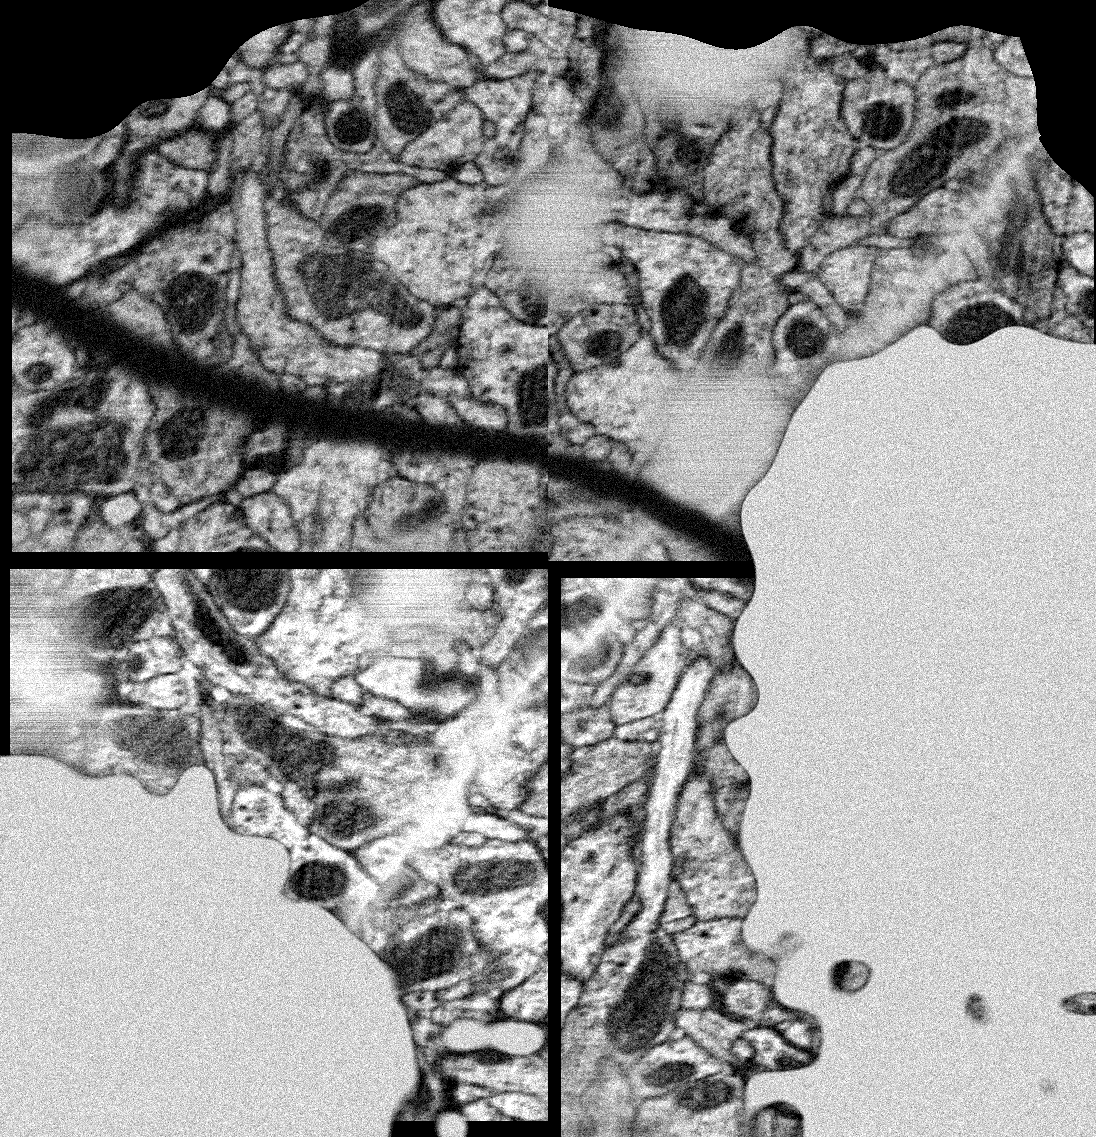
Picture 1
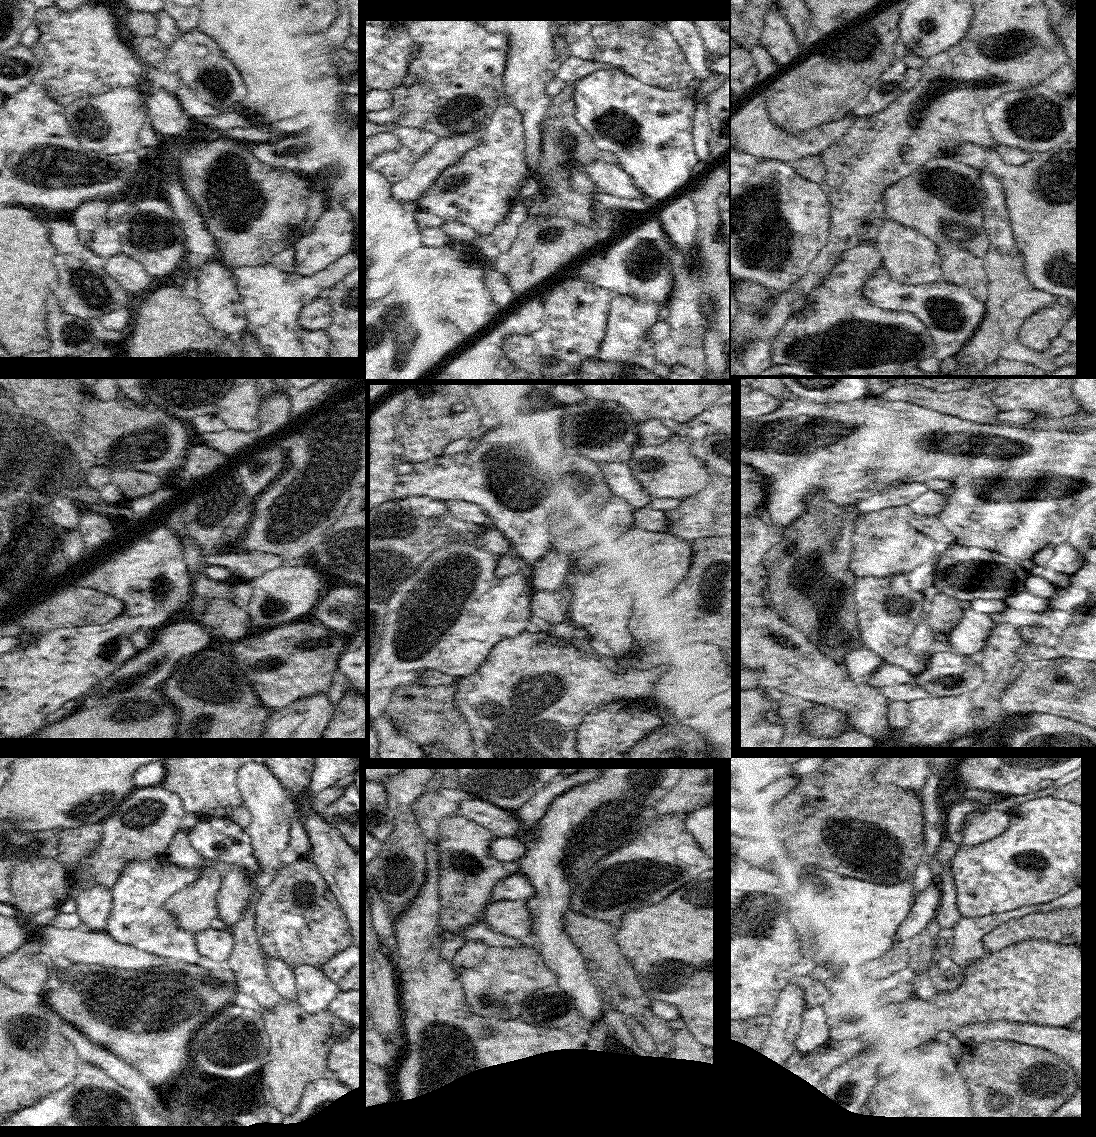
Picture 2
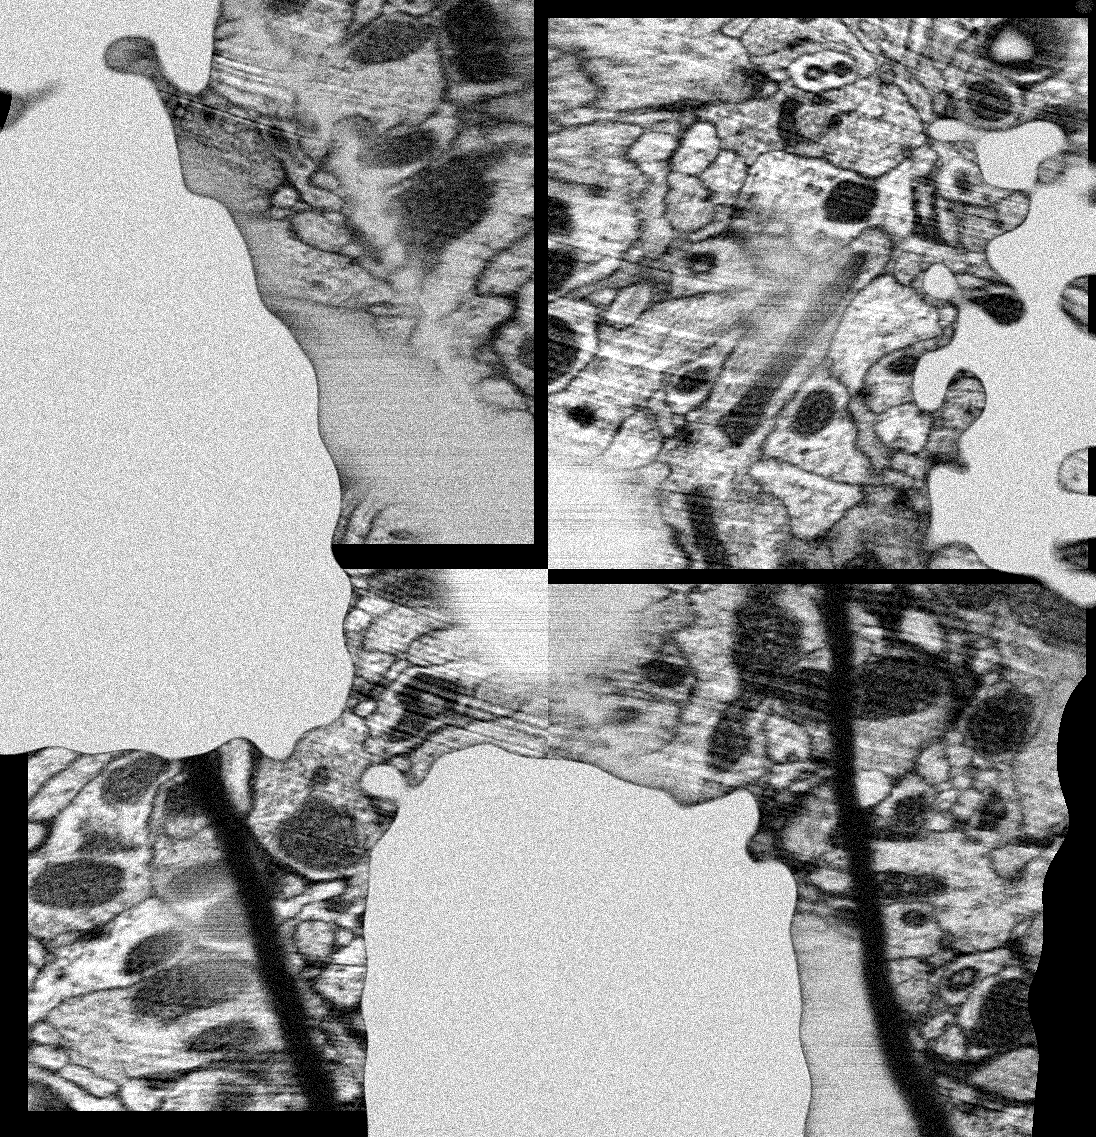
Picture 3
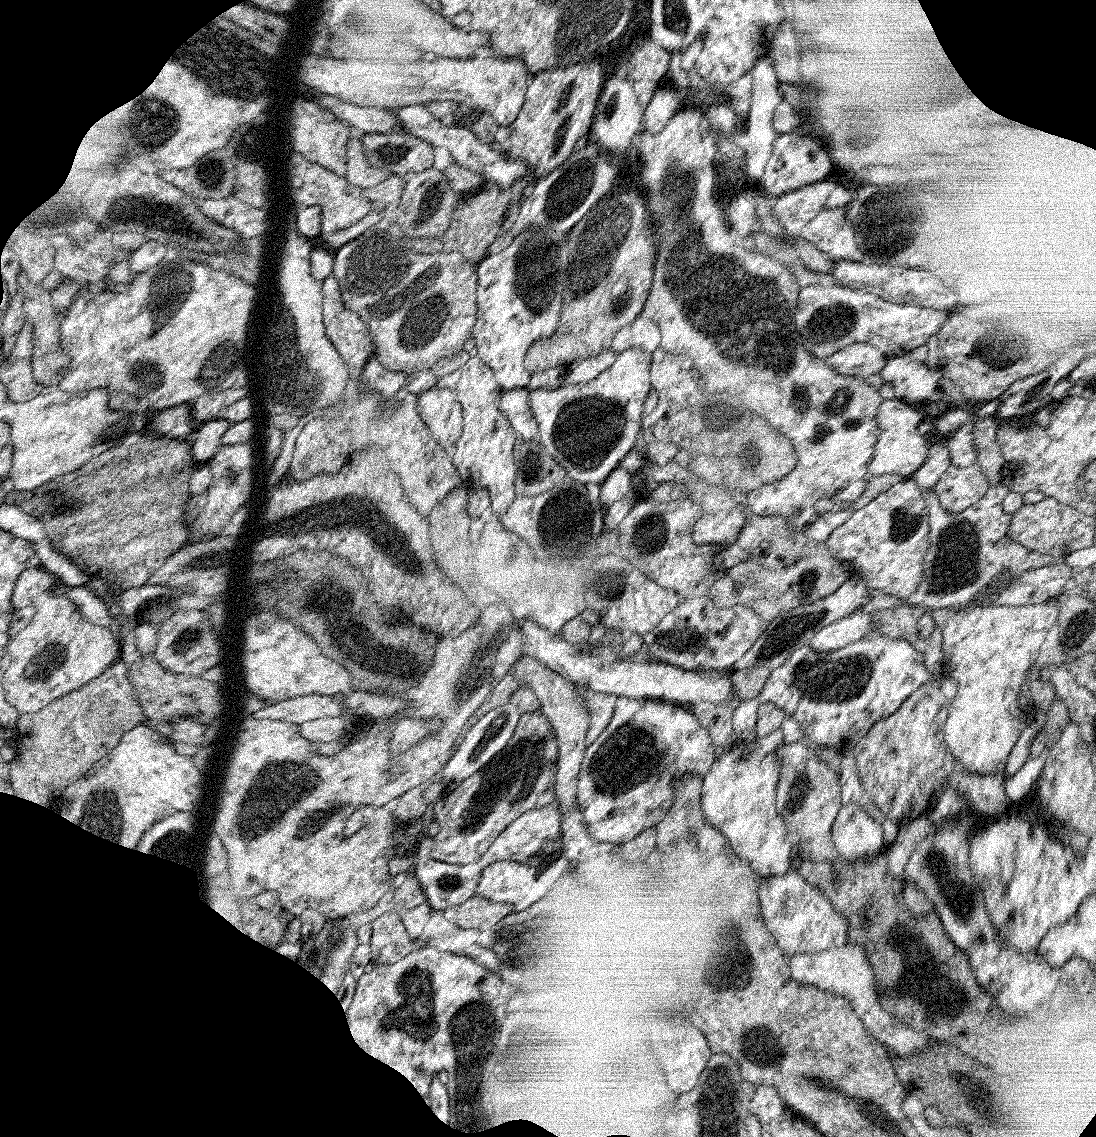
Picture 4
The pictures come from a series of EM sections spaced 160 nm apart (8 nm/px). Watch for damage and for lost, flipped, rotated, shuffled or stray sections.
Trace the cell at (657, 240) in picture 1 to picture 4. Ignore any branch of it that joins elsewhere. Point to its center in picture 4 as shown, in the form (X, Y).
(794, 916)

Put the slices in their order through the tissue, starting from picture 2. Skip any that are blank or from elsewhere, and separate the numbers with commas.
2, 4, 3, 1

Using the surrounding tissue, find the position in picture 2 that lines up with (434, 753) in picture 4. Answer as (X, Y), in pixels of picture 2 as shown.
(874, 417)

